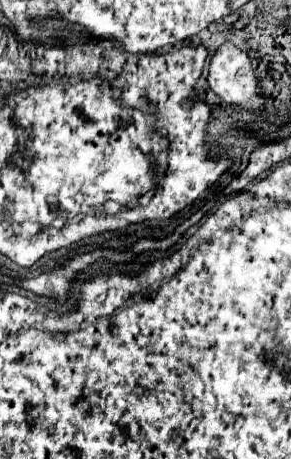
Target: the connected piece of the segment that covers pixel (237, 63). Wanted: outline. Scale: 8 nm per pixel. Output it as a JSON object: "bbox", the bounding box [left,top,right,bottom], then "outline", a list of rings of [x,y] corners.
{"bbox":[207,41,263,111],"outline":[[[225,41],[215,51],[209,65],[207,85],[225,103],[241,105],[251,111],[263,107],[261,89],[253,75],[251,61],[247,53],[231,41]]]}

